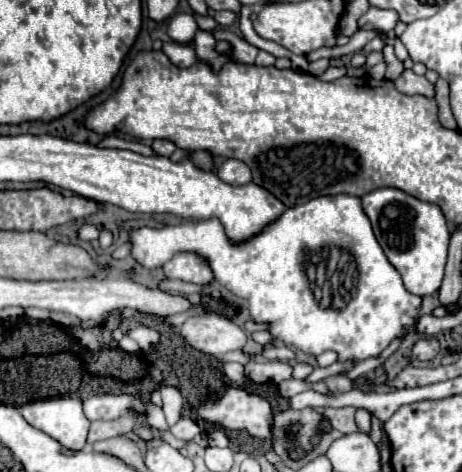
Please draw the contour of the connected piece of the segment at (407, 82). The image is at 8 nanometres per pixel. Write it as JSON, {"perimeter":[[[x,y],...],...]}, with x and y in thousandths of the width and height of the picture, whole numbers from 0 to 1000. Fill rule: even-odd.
{"perimeter":[[[874,146],[870,159],[857,167],[857,189],[879,201],[918,201],[918,206],[939,206],[939,180],[922,167],[900,159],[892,146]]]}

